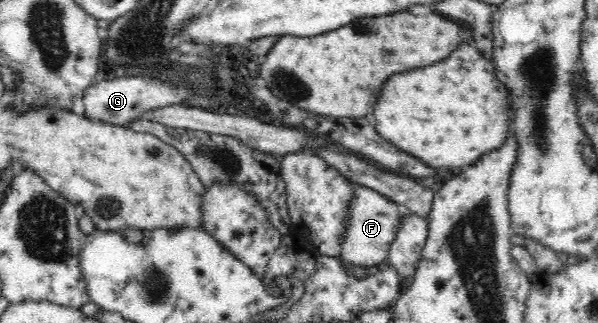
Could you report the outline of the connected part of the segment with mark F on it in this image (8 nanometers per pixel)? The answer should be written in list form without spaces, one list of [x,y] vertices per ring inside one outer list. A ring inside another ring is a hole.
[[[355,187],[341,244],[341,260],[367,269],[387,260],[391,244],[403,224],[403,216],[404,209],[385,195],[367,187]]]

